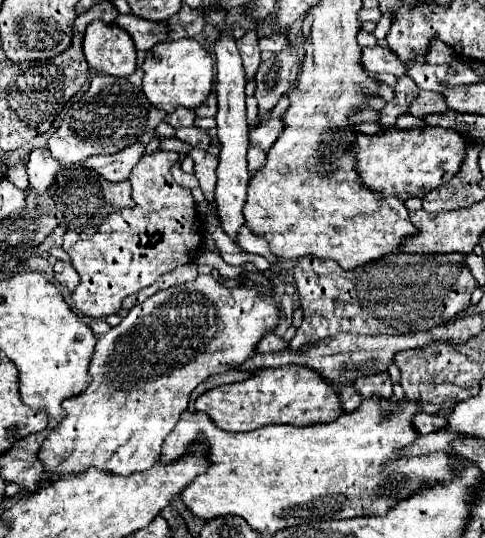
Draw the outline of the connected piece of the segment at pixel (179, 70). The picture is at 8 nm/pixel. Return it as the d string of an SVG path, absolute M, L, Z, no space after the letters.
M195 39L163 41L145 53L143 61L143 93L145 97L165 113L173 113L177 107L195 109L213 91L213 57Z

